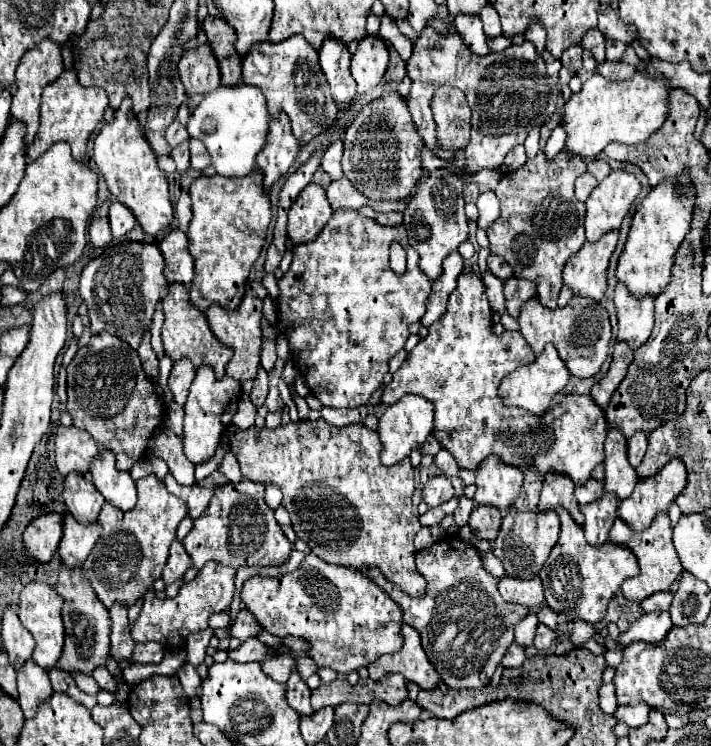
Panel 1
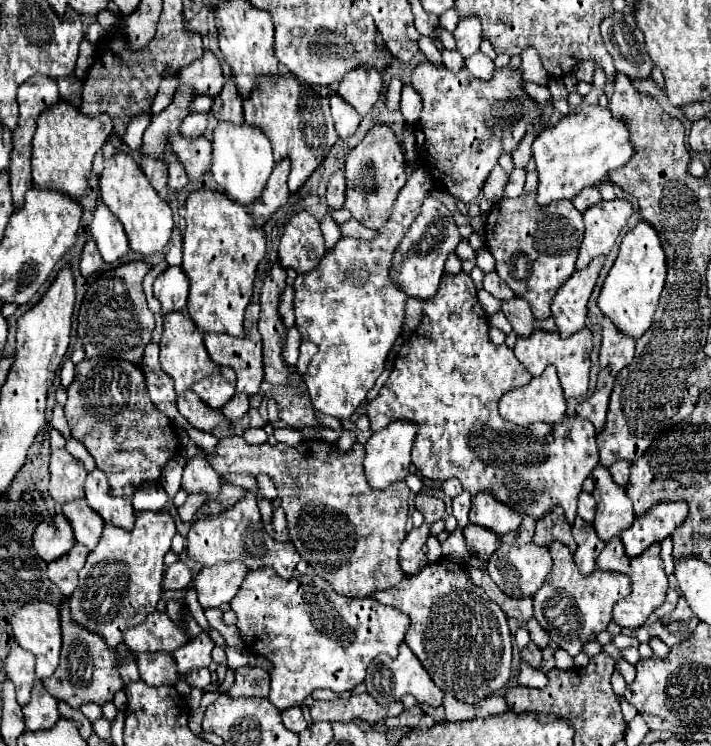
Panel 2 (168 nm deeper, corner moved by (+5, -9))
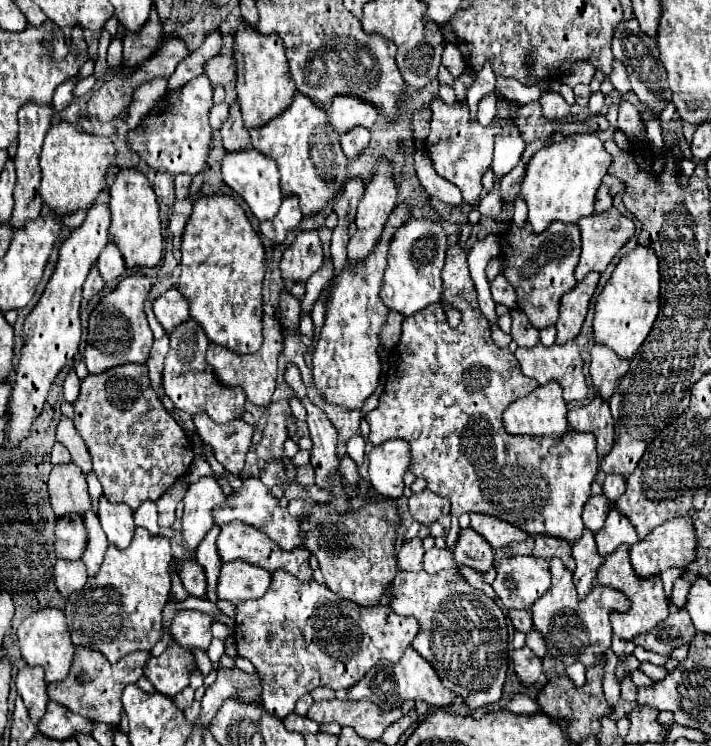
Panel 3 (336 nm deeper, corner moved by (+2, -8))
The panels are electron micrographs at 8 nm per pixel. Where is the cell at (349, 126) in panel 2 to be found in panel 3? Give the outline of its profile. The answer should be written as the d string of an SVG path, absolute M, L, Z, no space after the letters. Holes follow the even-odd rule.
M354 128L354 132L346 132L346 136L340 138L342 142L342 150L346 154L348 160L354 160L356 156L360 156L368 142L370 142L370 132L366 128Z

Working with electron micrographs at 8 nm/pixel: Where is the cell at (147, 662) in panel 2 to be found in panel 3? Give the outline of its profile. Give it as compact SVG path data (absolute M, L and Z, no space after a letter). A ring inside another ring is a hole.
M174 642L170 648L164 650L162 656L158 658L150 658L146 668L144 668L144 676L152 682L152 686L172 698L174 694L178 694L180 690L184 690L190 682L190 674L196 670L196 660L192 652L186 652L184 648L178 648L178 644ZM186 656L188 656L188 666L186 666Z

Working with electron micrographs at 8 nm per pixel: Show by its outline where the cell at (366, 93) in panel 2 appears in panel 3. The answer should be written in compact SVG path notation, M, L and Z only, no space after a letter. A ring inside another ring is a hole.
M336 96L330 106L330 126L338 134L346 134L356 126L372 128L378 118L378 112L370 108L370 104L362 104L362 100L354 100L352 96Z

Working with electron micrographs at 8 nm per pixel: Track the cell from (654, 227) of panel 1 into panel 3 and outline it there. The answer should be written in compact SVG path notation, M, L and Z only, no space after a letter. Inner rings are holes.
M638 246L626 254L616 270L612 272L610 282L604 286L602 294L596 300L594 312L594 342L608 346L620 358L634 358L640 344L652 330L652 324L660 310L660 274L658 258L652 250Z

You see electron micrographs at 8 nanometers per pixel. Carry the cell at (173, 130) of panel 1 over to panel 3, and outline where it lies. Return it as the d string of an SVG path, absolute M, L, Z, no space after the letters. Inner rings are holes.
M226 102L212 106L212 110L210 110L210 126L212 126L214 130L220 130L220 126L224 124L224 120L228 118L228 108L230 108L230 106L228 106Z

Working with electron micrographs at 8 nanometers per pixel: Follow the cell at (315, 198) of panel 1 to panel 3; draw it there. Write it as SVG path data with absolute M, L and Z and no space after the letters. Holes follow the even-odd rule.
M300 232L294 244L282 254L280 272L284 280L306 282L322 266L322 246L318 232Z

